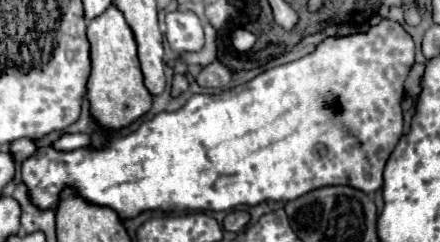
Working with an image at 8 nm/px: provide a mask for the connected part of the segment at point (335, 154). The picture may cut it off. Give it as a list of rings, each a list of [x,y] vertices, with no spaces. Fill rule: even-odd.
[[[383,19],[379,25],[371,27],[367,33],[357,33],[357,35],[339,37],[339,39],[329,37],[315,49],[315,53],[305,55],[303,59],[279,65],[275,69],[269,69],[269,71],[257,75],[255,79],[251,79],[249,83],[237,85],[233,89],[225,89],[223,93],[217,93],[217,95],[205,95],[205,93],[193,95],[179,111],[157,113],[153,119],[143,121],[137,131],[133,131],[129,135],[115,135],[113,139],[107,139],[105,145],[81,147],[81,149],[75,149],[69,153],[57,151],[53,147],[43,147],[43,149],[35,151],[29,159],[23,161],[21,179],[27,187],[29,201],[41,211],[47,211],[47,209],[55,211],[59,205],[61,191],[65,187],[71,187],[87,203],[113,209],[121,221],[133,219],[145,211],[163,211],[163,213],[171,213],[171,211],[229,211],[229,209],[235,209],[239,205],[255,207],[255,205],[265,203],[265,201],[291,201],[291,199],[297,199],[299,195],[305,195],[311,189],[319,189],[325,185],[349,185],[349,187],[355,187],[363,193],[373,193],[373,191],[383,187],[385,163],[387,163],[389,155],[393,153],[395,145],[399,143],[399,139],[403,135],[403,111],[401,111],[403,81],[407,79],[407,73],[409,73],[413,61],[415,61],[415,45],[411,41],[411,35],[405,33],[405,29],[399,23]],[[335,105],[339,105],[341,111],[333,111]]]

